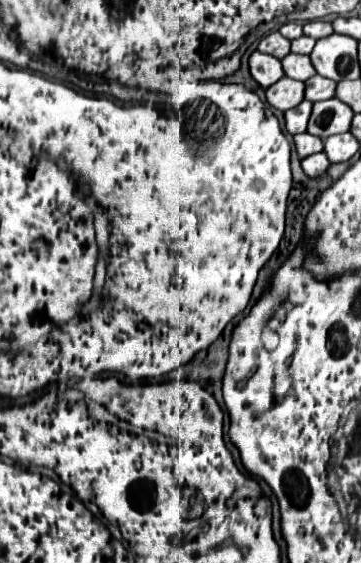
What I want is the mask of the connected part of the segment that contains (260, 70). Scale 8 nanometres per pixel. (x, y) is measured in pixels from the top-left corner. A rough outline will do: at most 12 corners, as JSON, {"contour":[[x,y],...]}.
{"contour":[[251,53],[249,69],[265,89],[283,77],[273,55]]}

